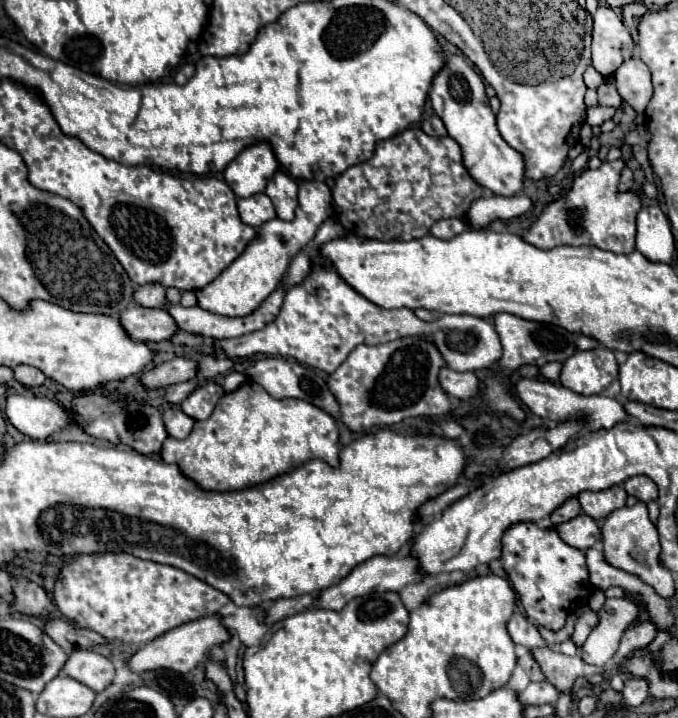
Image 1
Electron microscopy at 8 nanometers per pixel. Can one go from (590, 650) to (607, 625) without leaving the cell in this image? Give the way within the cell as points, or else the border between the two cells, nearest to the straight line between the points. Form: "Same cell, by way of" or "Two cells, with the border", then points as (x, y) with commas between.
Same cell, by way of (601, 638)

